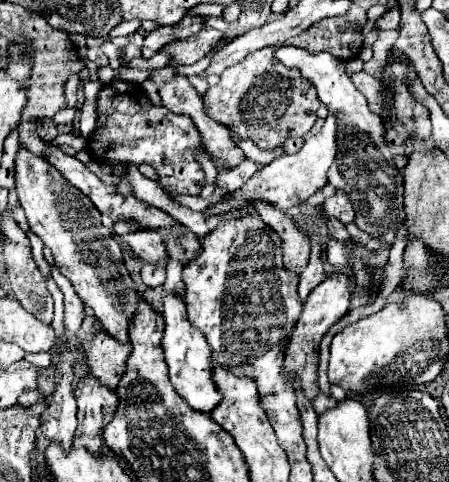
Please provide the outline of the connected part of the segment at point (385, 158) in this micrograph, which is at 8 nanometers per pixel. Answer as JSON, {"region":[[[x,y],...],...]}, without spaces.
{"region":[[[280,47],[276,51],[276,57],[286,67],[298,67],[302,75],[316,87],[320,101],[328,107],[332,115],[338,117],[338,155],[332,169],[328,169],[328,181],[336,189],[346,191],[352,199],[356,211],[356,227],[374,239],[382,239],[392,247],[396,231],[406,217],[402,209],[404,187],[402,173],[396,169],[394,157],[386,147],[382,117],[368,109],[366,97],[354,87],[354,83],[346,75],[346,63],[332,57],[330,53],[314,55],[298,47]]]}

